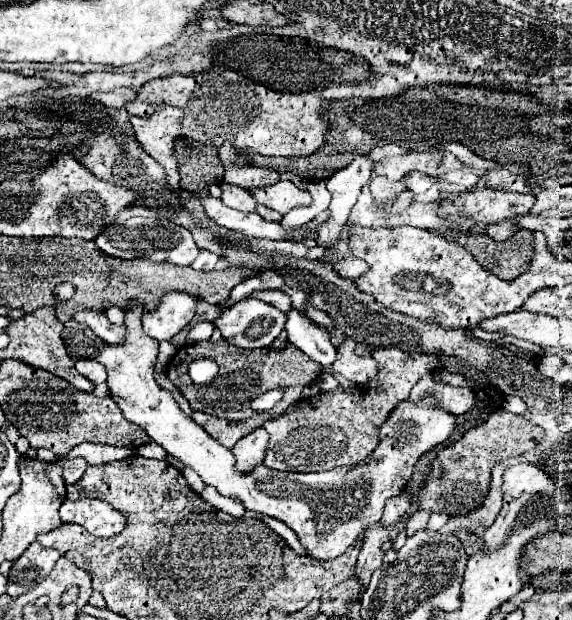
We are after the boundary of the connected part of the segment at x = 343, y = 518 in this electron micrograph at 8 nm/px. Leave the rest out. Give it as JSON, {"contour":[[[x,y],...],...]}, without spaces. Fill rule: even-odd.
{"contour":[[[132,302],[126,310],[132,312],[126,312],[128,332],[124,342],[104,346],[96,354],[96,360],[106,366],[110,396],[116,400],[122,414],[130,422],[142,426],[154,442],[162,444],[168,454],[192,468],[206,484],[214,484],[222,496],[240,498],[248,510],[286,522],[308,548],[308,556],[316,560],[332,560],[342,556],[368,524],[380,520],[386,500],[404,490],[418,458],[442,444],[456,428],[456,414],[440,408],[432,394],[424,394],[418,400],[402,400],[390,412],[386,422],[378,428],[380,442],[364,464],[316,474],[280,472],[264,464],[254,466],[250,472],[238,472],[232,450],[220,446],[208,432],[204,432],[202,426],[180,410],[172,392],[158,386],[154,378],[158,342],[142,330],[140,318],[144,310],[140,304]]]}

